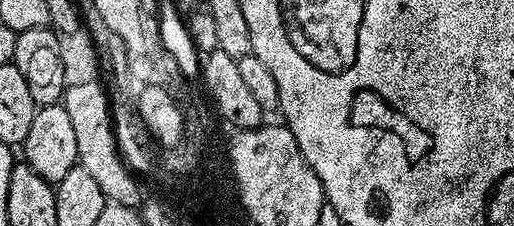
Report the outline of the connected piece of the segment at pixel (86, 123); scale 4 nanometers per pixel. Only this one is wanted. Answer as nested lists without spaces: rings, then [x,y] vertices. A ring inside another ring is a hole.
[[[78,80],[67,83],[66,92],[60,101],[68,110],[68,119],[72,121],[72,130],[76,133],[76,154],[78,164],[88,170],[88,174],[104,190],[107,201],[115,204],[137,205],[138,184],[135,173],[126,167],[118,152],[111,123],[111,107],[107,89],[94,80]]]

